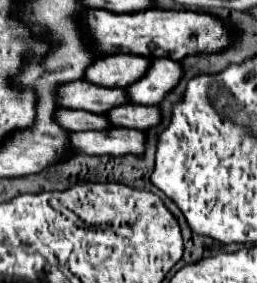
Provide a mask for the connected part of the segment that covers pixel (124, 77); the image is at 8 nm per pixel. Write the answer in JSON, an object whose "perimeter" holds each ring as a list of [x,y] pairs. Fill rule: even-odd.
{"perimeter":[[[109,55],[97,59],[85,69],[85,81],[99,87],[127,87],[135,83],[149,65],[147,57],[139,55]]]}

